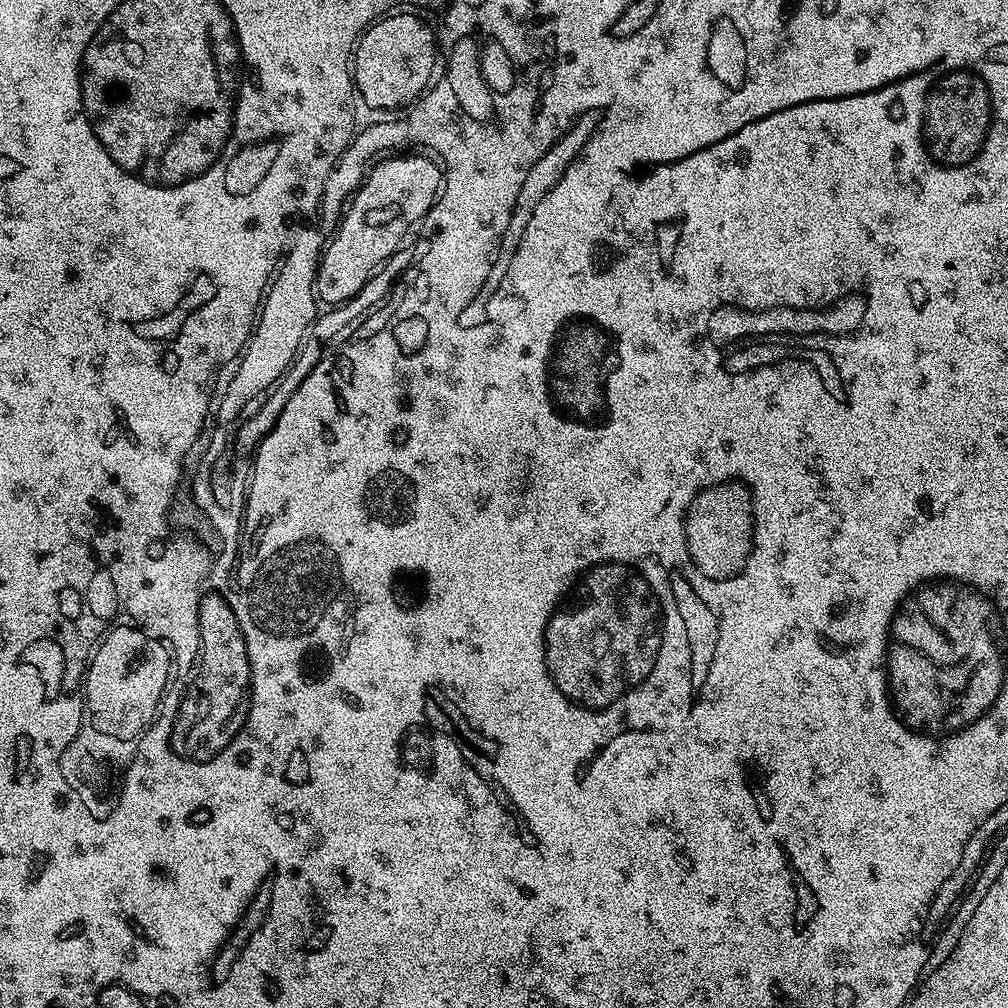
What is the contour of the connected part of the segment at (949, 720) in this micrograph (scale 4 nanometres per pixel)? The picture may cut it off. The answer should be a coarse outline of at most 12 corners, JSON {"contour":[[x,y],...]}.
{"contour":[[929,582],[896,609],[888,695],[939,737],[1006,679],[997,605]]}

